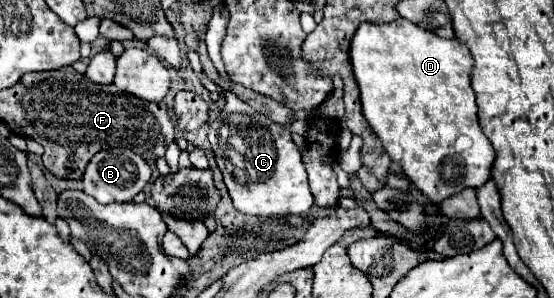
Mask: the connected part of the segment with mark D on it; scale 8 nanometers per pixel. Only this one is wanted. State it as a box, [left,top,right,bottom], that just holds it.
[350,18,494,202]

